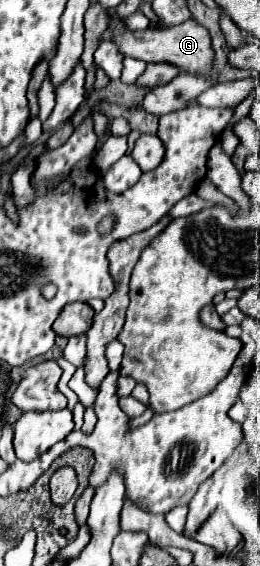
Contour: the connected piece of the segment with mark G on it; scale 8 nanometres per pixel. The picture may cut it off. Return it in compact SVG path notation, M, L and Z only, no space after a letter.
M109 19L109 27L111 27L111 31L115 31L113 41L123 55L143 59L147 63L159 63L159 61L175 63L179 69L195 73L195 71L205 71L213 61L209 31L205 27L201 27L199 23L195 23L193 19L189 19L181 25L169 27L169 29L149 29L147 27L143 31L131 31L125 27L125 23Z

